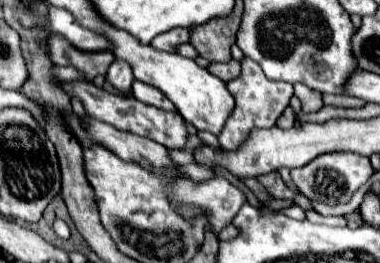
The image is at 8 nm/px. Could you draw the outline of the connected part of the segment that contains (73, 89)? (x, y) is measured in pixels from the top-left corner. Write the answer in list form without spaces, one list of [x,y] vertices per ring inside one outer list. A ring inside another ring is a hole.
[[[86,81],[62,83],[62,87],[66,89],[68,95],[76,95],[76,97],[82,101],[86,113],[88,113],[92,119],[110,123],[110,125],[114,125],[114,127],[120,129],[120,131],[128,131],[128,133],[134,133],[134,135],[152,139],[152,141],[164,145],[166,149],[184,149],[184,147],[186,147],[188,129],[186,129],[186,121],[184,121],[182,115],[178,115],[178,113],[170,113],[170,111],[158,109],[158,107],[146,105],[146,103],[142,103],[142,101],[136,101],[134,97],[122,97],[122,95],[108,93],[108,91],[104,91],[104,89],[98,89],[98,87],[92,85],[92,83],[86,83]]]

